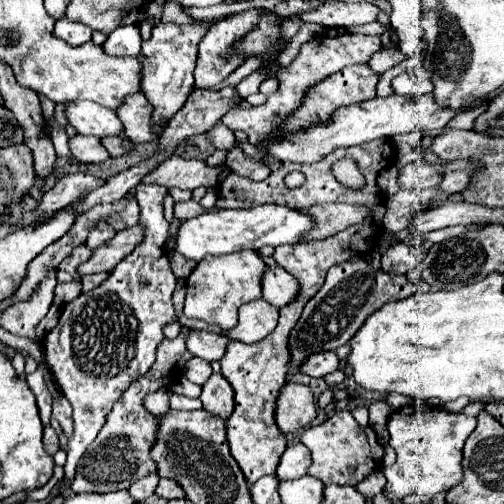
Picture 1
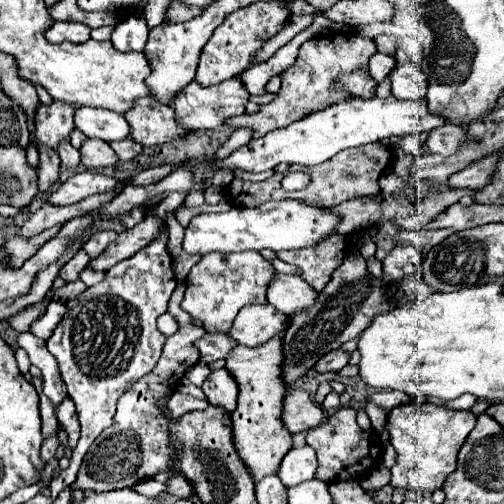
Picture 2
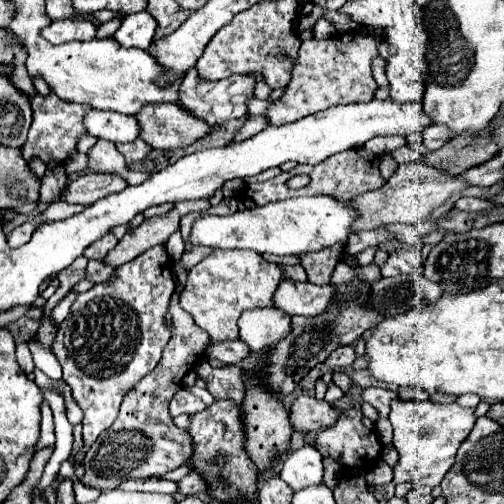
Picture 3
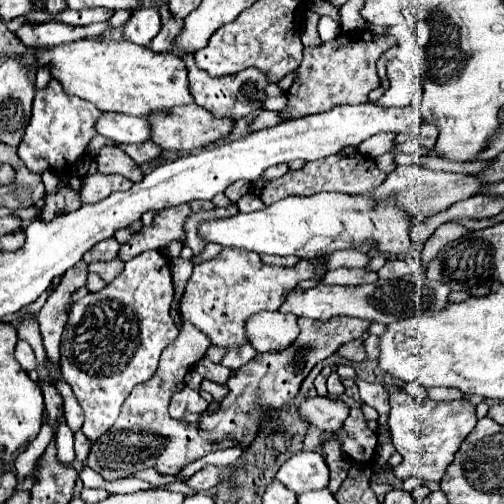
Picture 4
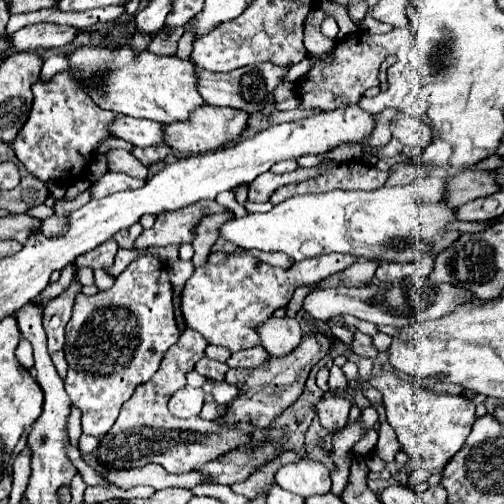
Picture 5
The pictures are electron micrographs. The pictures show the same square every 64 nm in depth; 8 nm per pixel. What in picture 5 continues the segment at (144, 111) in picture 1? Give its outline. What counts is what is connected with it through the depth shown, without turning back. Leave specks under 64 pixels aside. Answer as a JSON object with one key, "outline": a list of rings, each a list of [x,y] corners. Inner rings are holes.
{"outline":[[[204,106],[192,114],[192,120],[170,124],[164,128],[164,132],[168,136],[168,146],[172,146],[174,150],[184,152],[184,154],[190,154],[190,152],[204,154],[210,150],[218,150],[230,142],[238,142],[240,136],[248,128],[248,118],[250,114],[244,110],[222,108],[222,106]]]}

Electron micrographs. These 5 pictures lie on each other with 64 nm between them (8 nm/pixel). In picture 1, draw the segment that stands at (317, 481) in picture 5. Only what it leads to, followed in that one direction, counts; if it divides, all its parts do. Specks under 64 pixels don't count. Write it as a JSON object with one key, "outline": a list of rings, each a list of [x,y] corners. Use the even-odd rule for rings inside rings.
{"outline":[[[290,444],[280,458],[276,476],[280,480],[296,480],[308,476],[308,468],[312,464],[312,454],[304,444]]]}

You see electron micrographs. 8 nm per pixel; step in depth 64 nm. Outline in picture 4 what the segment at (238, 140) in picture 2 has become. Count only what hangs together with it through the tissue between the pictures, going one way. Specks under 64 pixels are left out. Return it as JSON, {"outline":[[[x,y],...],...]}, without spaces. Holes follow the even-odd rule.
{"outline":[[[260,112],[254,122],[252,122],[252,130],[262,130],[266,126],[276,126],[280,124],[282,118],[280,118],[280,112]]]}

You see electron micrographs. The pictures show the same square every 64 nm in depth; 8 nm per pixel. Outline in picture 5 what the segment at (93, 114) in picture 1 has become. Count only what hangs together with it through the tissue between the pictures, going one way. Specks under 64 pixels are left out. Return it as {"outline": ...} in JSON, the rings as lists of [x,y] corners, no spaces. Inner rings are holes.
{"outline":[[[118,116],[112,122],[112,134],[140,148],[160,146],[164,144],[164,138],[166,138],[164,124],[156,120],[140,120],[140,118],[130,118],[130,116]]]}

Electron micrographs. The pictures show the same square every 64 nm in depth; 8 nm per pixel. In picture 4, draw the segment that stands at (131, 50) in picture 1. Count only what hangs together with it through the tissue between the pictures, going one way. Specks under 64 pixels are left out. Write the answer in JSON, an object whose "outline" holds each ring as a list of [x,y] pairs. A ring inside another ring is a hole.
{"outline":[[[150,6],[144,10],[136,10],[130,20],[126,22],[124,28],[124,36],[126,40],[140,44],[140,46],[148,46],[150,40],[158,34],[160,30],[160,8],[158,6]]]}

